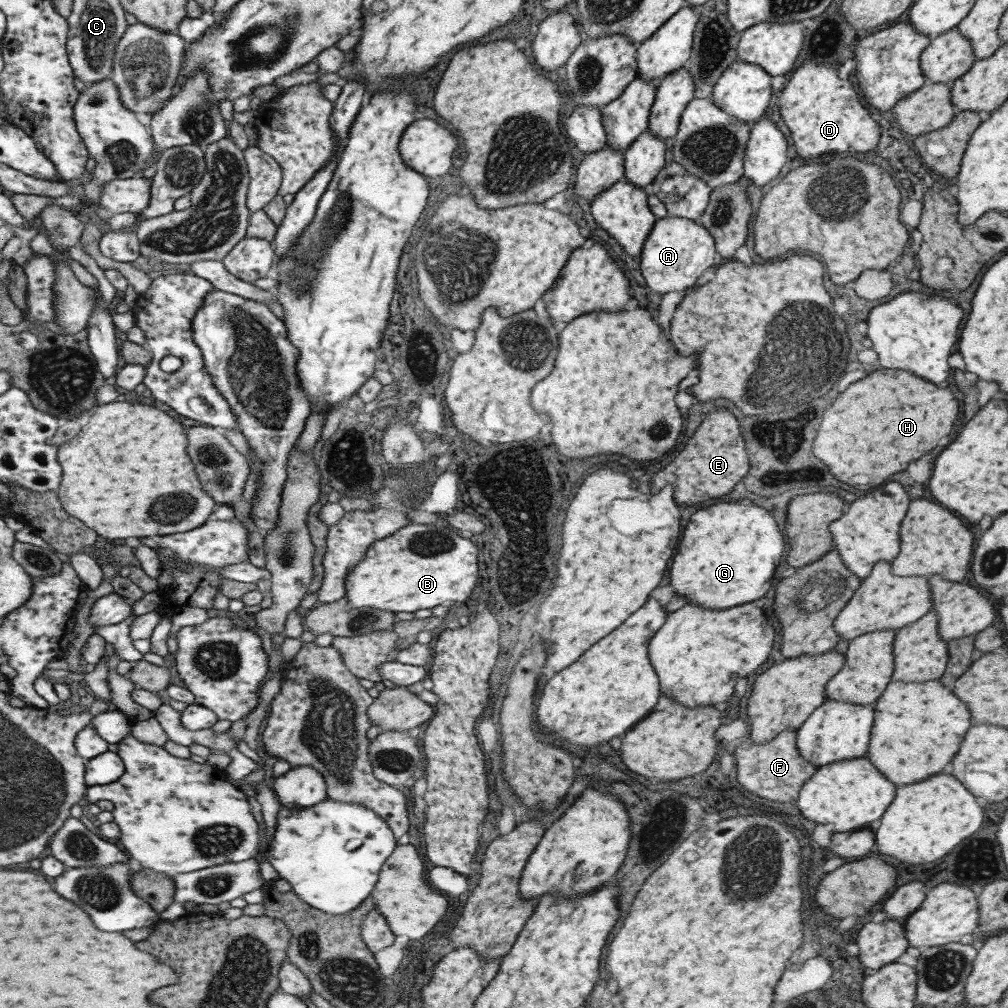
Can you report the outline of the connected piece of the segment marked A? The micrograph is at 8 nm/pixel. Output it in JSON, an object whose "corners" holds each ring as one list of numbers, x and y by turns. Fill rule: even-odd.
{"corners":[[675,215,656,219,639,255,639,270,645,284,659,295,666,292,687,292,697,286,695,282,703,274,703,270,723,261,714,249,713,237,705,228,694,220]]}

